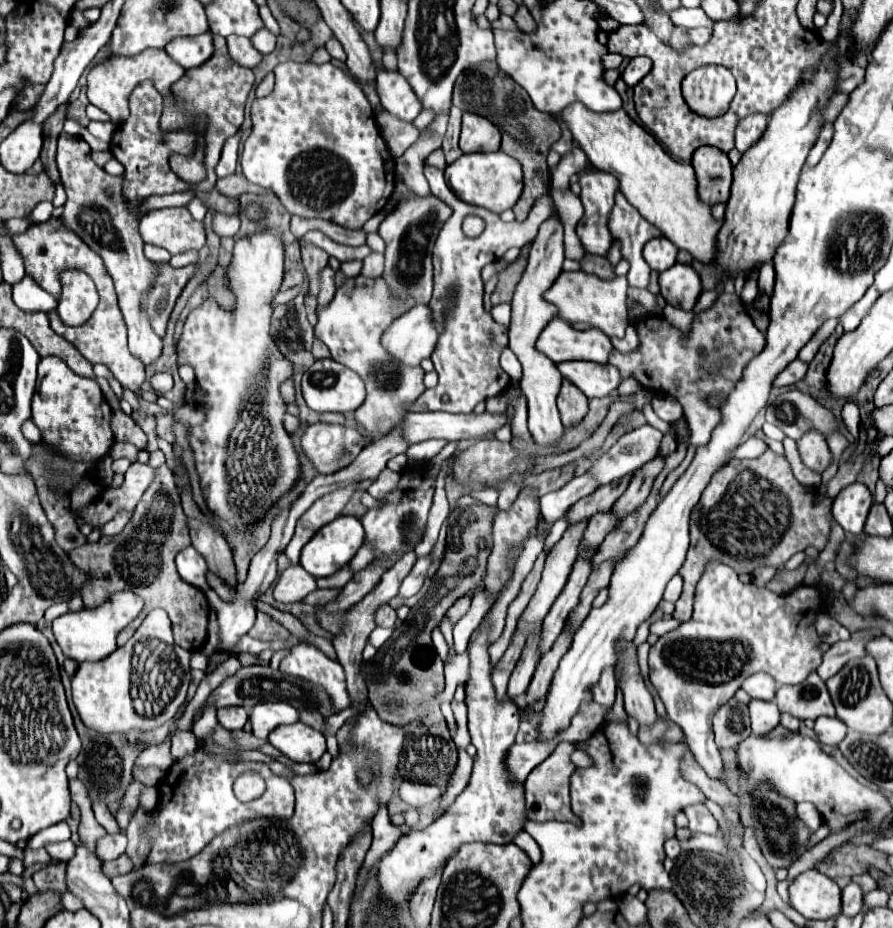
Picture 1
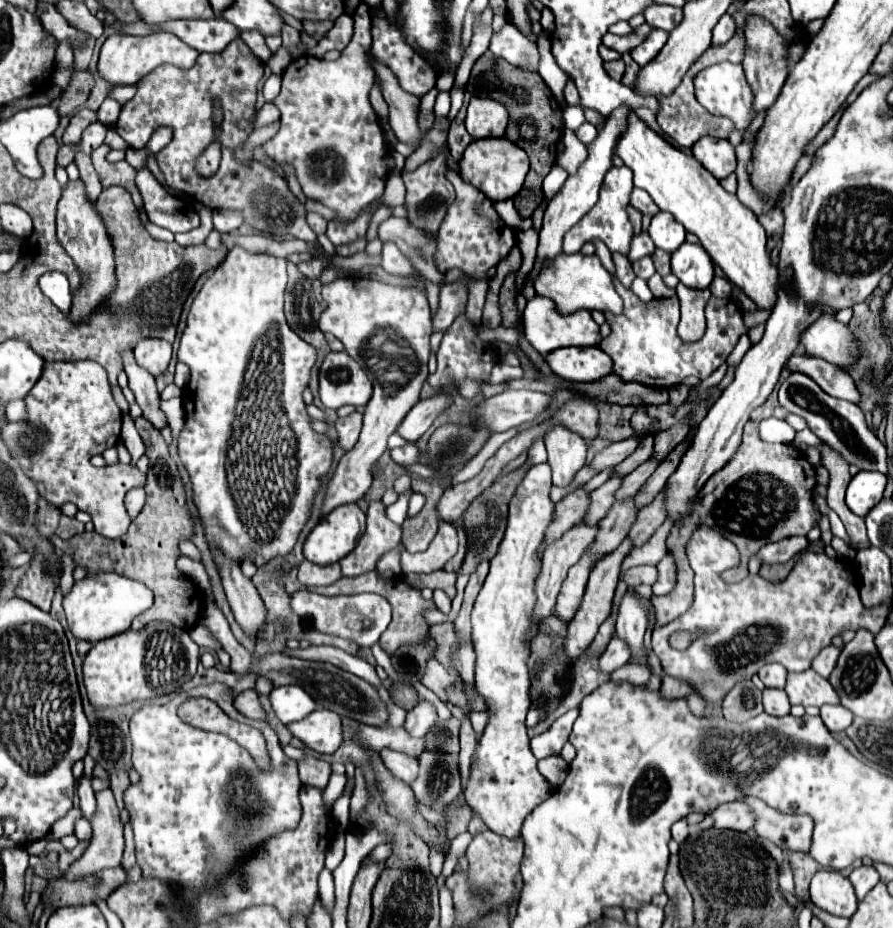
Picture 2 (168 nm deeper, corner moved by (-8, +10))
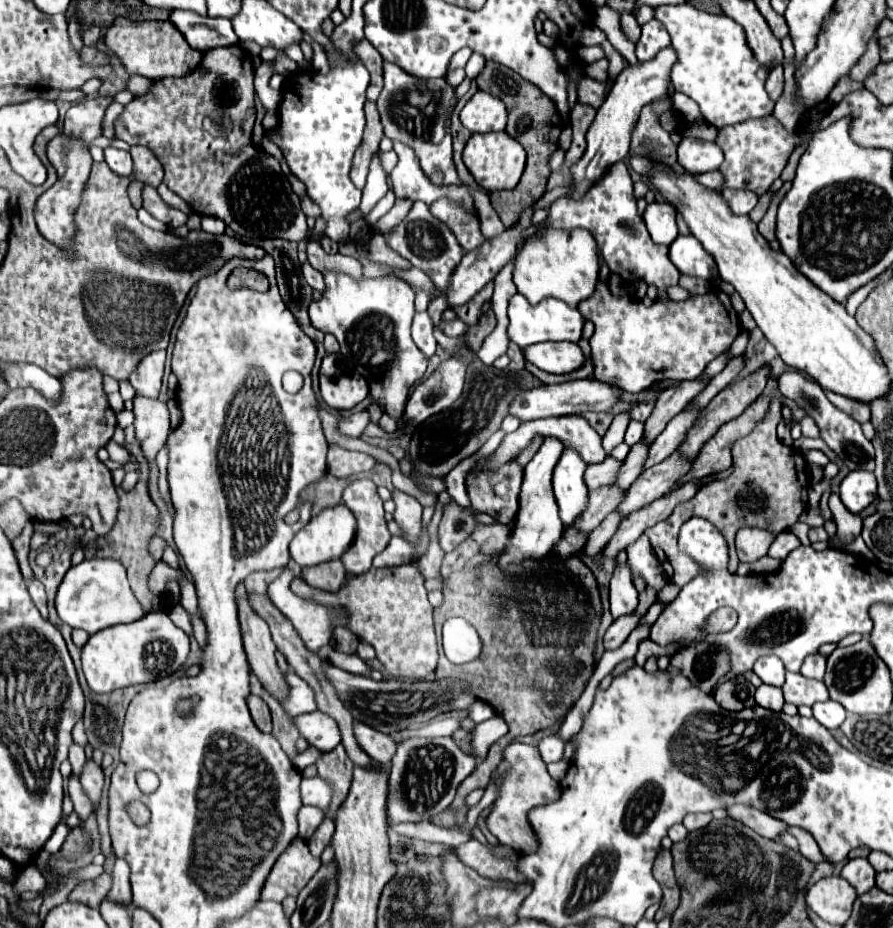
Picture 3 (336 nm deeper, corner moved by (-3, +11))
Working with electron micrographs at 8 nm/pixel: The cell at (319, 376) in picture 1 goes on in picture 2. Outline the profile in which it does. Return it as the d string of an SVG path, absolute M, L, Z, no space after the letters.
M331 351L321 365L319 395L329 409L343 405L361 407L371 399L371 383L365 371L345 351Z

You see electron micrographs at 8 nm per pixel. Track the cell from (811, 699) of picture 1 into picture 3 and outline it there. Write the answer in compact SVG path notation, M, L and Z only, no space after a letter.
M786 672L786 682L782 686L784 700L794 706L814 706L816 702L828 700L828 688L820 680L804 678L796 672Z

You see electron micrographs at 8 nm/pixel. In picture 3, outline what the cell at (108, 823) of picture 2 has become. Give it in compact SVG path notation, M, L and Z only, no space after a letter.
M92 760L86 762L84 772L82 772L82 776L80 776L80 784L82 784L86 796L92 800L94 812L96 812L96 810L98 810L98 804L100 804L100 794L102 794L102 788L104 788L102 768L98 768Z

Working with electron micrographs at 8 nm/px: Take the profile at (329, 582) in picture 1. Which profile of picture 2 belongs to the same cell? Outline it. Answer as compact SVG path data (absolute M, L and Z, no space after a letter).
M371 501L367 509L367 531L359 539L357 547L343 557L341 569L345 577L357 577L375 569L377 561L401 541L401 527L387 519L385 505Z

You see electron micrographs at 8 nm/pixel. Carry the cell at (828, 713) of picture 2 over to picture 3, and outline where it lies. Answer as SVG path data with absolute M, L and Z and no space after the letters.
M820 702L820 704L814 704L812 706L812 712L814 712L814 718L826 726L828 730L834 730L834 728L840 728L842 722L846 720L846 710L838 704L838 702Z

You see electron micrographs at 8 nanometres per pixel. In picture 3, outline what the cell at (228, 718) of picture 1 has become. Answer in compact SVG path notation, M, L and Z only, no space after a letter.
M250 694L250 696L248 696L248 708L250 708L252 720L254 720L254 724L258 726L258 730L262 730L262 732L270 732L270 730L272 730L270 710L268 710L268 706L264 704L264 700Z

